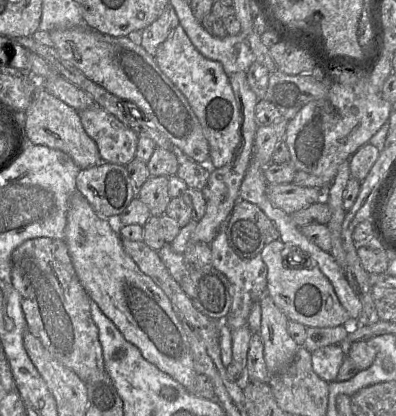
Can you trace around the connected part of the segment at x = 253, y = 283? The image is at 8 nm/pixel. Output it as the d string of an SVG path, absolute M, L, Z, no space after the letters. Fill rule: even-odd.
M223 228L209 244L212 255L211 265L224 274L232 286L232 305L224 323L232 330L248 324L248 316L254 304L268 294L267 266L258 255L250 260L243 260L230 248Z

